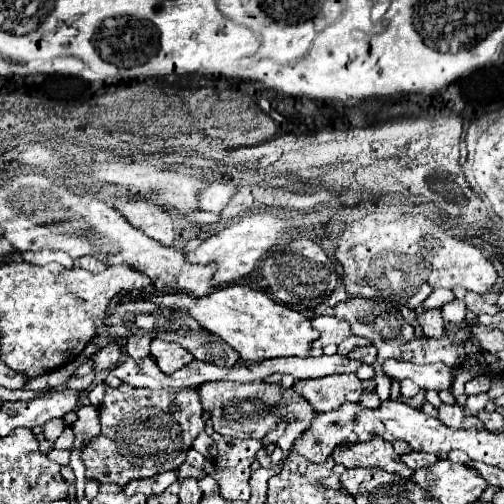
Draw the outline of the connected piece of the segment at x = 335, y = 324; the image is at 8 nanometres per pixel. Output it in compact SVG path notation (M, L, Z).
M316 315L312 317L312 327L320 333L320 339L314 341L314 347L326 347L326 345L338 345L346 337L350 337L350 325L344 319L328 317L328 315Z

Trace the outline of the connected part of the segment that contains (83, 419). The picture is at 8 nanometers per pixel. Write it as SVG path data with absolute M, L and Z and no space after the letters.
M82 405L76 409L76 423L72 425L72 431L76 435L76 441L74 441L74 447L82 449L90 437L96 437L98 435L98 409L94 405Z

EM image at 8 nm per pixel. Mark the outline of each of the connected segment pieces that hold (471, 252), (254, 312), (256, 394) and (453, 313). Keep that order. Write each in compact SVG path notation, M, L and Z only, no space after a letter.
M376 213L354 221L342 233L336 259L344 269L346 291L354 297L388 299L416 309L438 287L464 287L474 293L488 293L496 283L496 269L470 243L450 237L424 215Z
M232 283L226 287L216 287L212 293L204 297L194 297L190 293L166 293L166 295L146 295L144 299L192 315L204 331L226 341L240 353L242 359L248 361L264 361L288 355L308 357L310 341L318 337L318 333L314 333L314 329L310 327L308 317L290 309L288 305L274 303L264 291L252 289L248 285Z
M212 381L198 387L202 397L202 409L210 411L210 417L214 421L214 431L220 435L232 435L232 437L248 437L262 441L270 431L282 427L282 425L298 425L308 427L314 417L314 407L294 391L294 387L284 389L282 383L266 383L266 381L250 381L250 383L238 383L238 381Z
M450 301L442 307L442 319L446 323L452 323L452 325L460 325L464 321L464 315L466 315L466 307L462 301Z

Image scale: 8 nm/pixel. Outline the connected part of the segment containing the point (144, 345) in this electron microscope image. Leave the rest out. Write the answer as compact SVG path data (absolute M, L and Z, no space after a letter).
M146 335L128 337L124 343L124 351L128 357L134 357L134 359L150 355L150 337L146 337Z

